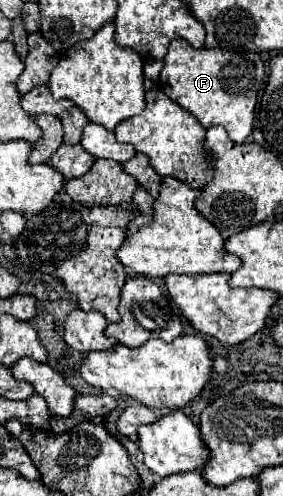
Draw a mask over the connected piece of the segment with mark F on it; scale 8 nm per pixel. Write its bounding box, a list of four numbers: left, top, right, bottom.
[161,40,267,144]

